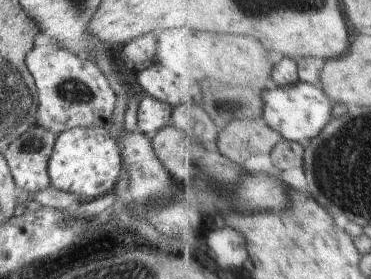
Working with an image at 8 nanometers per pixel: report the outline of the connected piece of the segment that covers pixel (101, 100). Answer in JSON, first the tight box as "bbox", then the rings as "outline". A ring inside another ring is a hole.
{"bbox":[24,44,117,135],"outline":[[[54,44],[32,46],[24,57],[26,70],[35,85],[37,118],[35,125],[58,135],[75,126],[107,127],[117,105],[117,95],[101,69],[82,56],[75,55]]]}

